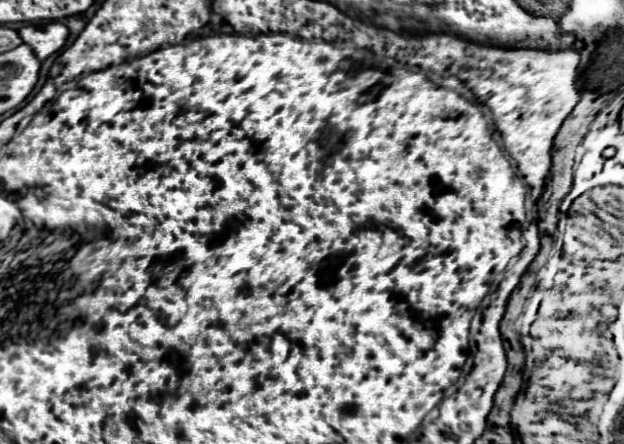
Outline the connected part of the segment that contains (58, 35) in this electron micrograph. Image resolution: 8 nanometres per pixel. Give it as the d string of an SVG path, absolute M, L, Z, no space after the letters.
M58 21L46 25L26 25L18 33L22 41L34 49L34 55L40 61L60 51L68 39L68 27Z

